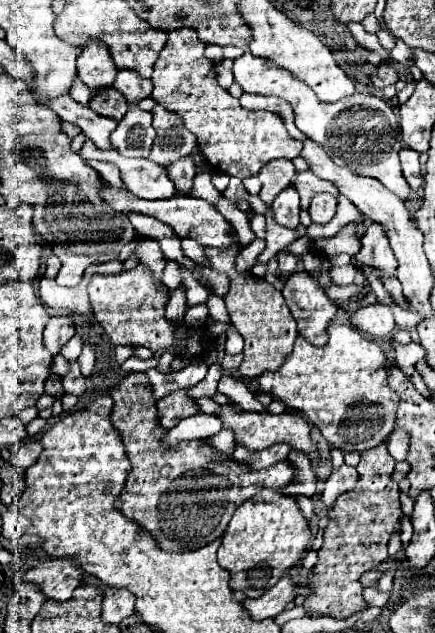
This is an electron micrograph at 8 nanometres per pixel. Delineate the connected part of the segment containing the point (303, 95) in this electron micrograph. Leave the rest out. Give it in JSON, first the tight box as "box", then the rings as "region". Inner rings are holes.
{"box":[232,51,410,199],"region":[[[250,51],[234,59],[232,71],[234,71],[234,81],[246,93],[276,95],[286,99],[296,113],[298,129],[304,135],[308,135],[312,141],[320,143],[326,149],[326,153],[334,159],[336,165],[362,165],[366,163],[368,155],[372,155],[374,179],[378,179],[386,189],[396,193],[400,199],[408,199],[410,187],[402,177],[400,161],[398,161],[398,151],[404,147],[402,133],[400,133],[398,117],[388,101],[374,95],[354,93],[336,103],[322,103],[318,101],[316,93],[308,85],[302,85],[302,81],[294,77],[294,73],[286,73],[286,69],[272,67],[270,61],[266,61],[266,57],[254,57]]]}

